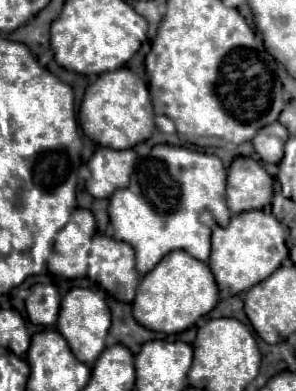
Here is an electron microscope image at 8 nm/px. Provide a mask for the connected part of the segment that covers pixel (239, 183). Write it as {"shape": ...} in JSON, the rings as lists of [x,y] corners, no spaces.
{"shape":[[[236,157],[228,169],[226,201],[232,213],[264,209],[272,199],[272,177],[252,157]]]}

